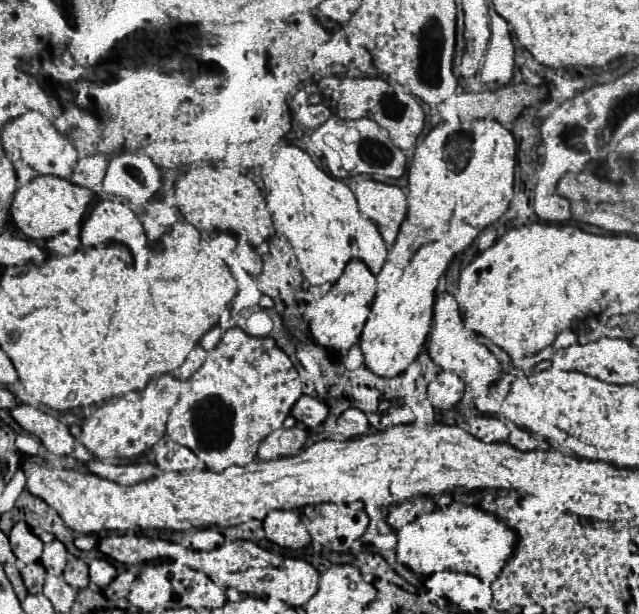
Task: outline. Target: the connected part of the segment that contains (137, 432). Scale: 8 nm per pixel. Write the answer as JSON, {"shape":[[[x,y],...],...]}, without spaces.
{"shape":[[[163,374],[159,378],[153,378],[143,390],[129,392],[95,408],[85,418],[81,426],[81,436],[77,440],[85,444],[87,450],[99,460],[139,456],[163,438],[167,414],[177,404],[179,392],[181,392],[181,382],[175,376]]]}

